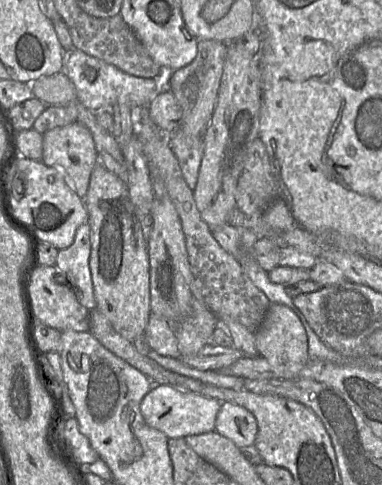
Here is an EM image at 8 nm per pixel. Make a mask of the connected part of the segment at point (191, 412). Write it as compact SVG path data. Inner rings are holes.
M158 385L143 398L140 411L150 427L163 432L169 439L185 438L214 431L221 404L215 398L180 391L170 385Z

